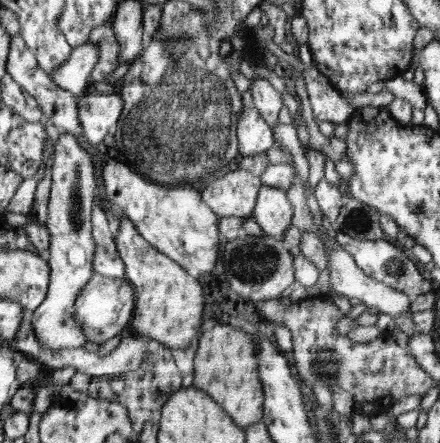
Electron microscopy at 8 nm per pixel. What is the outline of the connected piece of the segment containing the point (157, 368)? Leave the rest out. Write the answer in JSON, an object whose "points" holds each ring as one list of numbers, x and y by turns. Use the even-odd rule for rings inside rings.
{"points":[[169,349,146,351,141,363,142,369,128,372,117,377,114,375,100,375,91,378,91,384,86,394,91,398,118,402,127,408,129,418,144,418,144,425,156,425,161,420,161,409,172,394,182,389,182,374,176,366]]}

